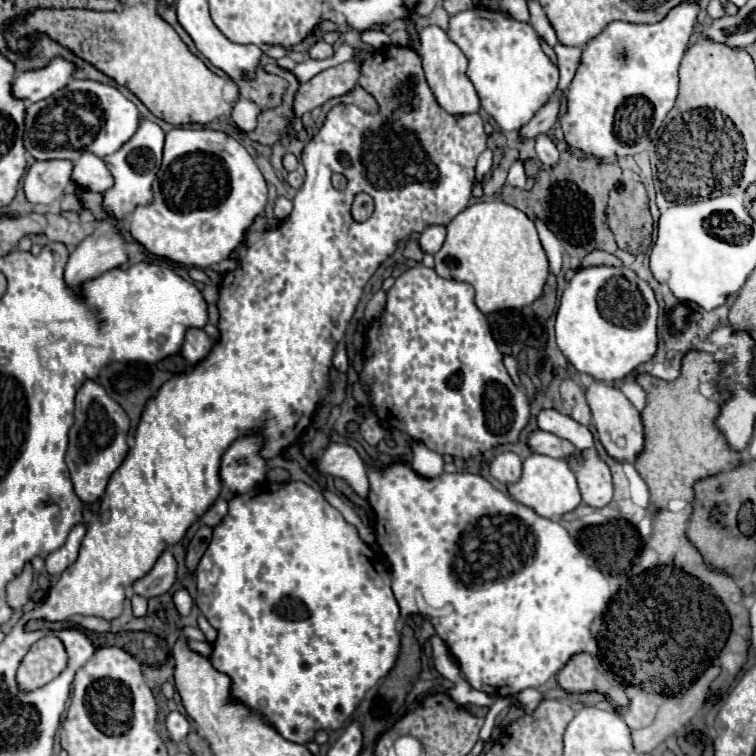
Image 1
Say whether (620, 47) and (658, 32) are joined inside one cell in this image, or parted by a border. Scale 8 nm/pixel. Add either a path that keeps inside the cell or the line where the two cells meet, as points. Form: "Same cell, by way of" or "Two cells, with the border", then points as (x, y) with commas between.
Same cell, by way of (620, 43), (645, 48)

